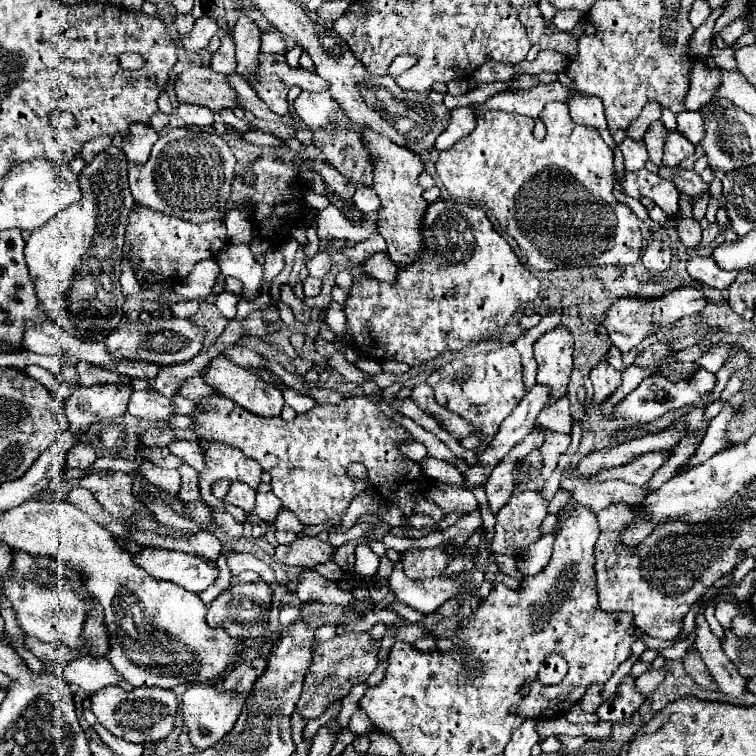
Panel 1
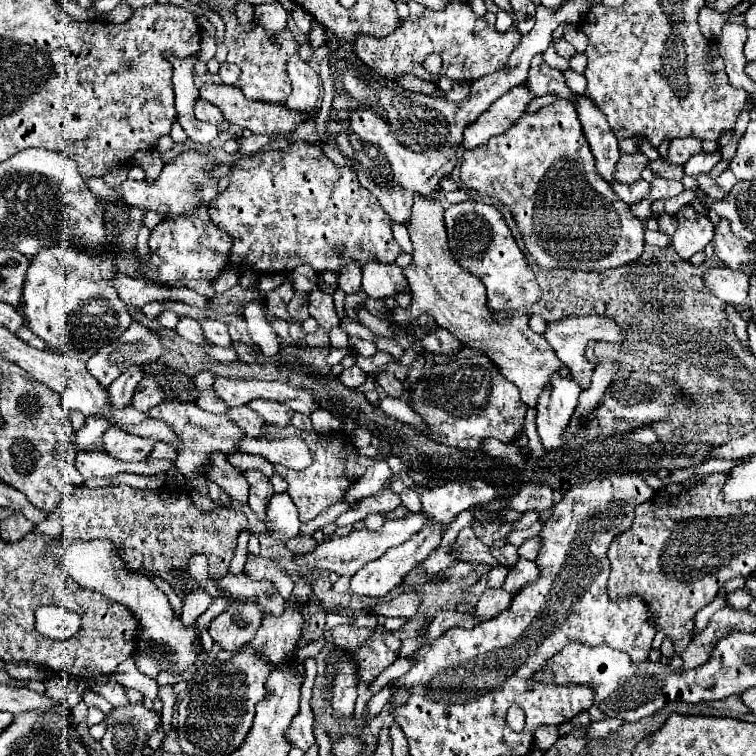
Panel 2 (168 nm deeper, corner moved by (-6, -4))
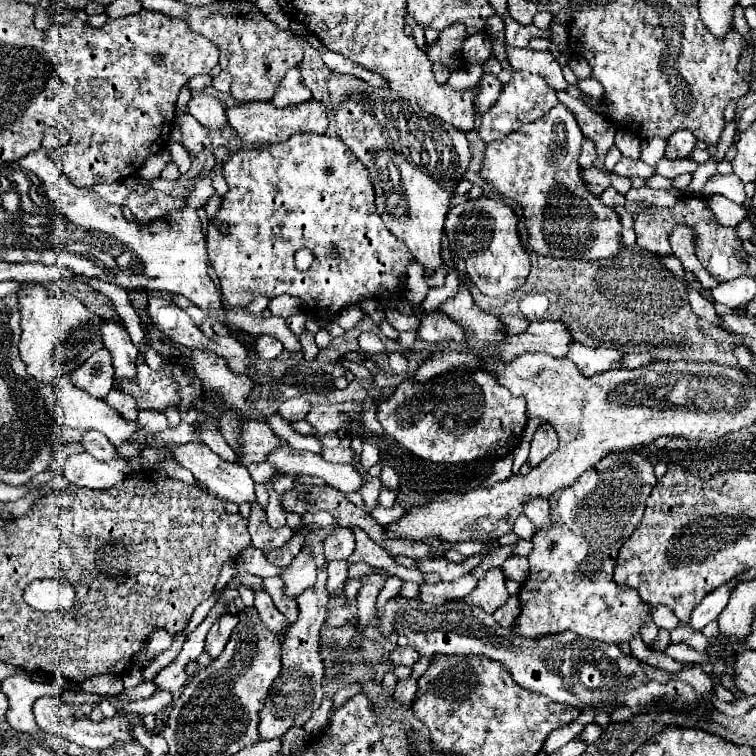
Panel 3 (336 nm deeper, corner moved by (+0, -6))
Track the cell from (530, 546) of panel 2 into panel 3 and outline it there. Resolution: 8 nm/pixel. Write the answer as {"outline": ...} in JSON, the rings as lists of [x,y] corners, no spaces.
{"outline":[[[510,556],[504,564],[502,564],[502,570],[504,570],[504,574],[508,576],[508,578],[512,578],[512,580],[516,580],[518,584],[520,582],[524,582],[524,578],[526,578],[526,574],[528,574],[528,560],[524,558],[524,556]]]}

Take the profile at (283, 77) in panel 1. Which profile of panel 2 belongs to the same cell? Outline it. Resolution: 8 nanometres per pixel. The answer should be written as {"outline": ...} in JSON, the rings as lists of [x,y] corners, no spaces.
{"outline":[[[220,6],[218,10],[220,18],[224,20],[224,42],[228,46],[228,60],[232,64],[238,64],[242,74],[238,80],[238,88],[244,92],[246,98],[250,100],[262,100],[262,102],[274,102],[282,104],[290,96],[290,78],[286,72],[286,62],[292,54],[298,52],[298,42],[294,34],[286,28],[276,36],[268,36],[268,32],[254,24],[252,28],[246,28],[238,22],[236,14],[232,10],[226,10]]]}

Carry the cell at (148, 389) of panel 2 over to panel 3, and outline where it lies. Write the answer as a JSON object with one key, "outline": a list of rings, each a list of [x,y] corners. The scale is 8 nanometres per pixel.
{"outline":[[[112,388],[106,398],[108,398],[108,404],[112,404],[120,412],[120,416],[124,416],[126,420],[136,420],[138,418],[140,410],[136,406],[136,400],[130,394],[124,394],[122,390]]]}

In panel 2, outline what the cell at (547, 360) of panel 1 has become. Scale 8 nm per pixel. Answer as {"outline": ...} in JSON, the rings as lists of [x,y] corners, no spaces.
{"outline":[[[562,376],[552,378],[550,386],[540,394],[536,426],[546,452],[562,450],[562,434],[570,424],[570,418],[578,404],[578,396],[580,388],[574,386],[574,380]]]}

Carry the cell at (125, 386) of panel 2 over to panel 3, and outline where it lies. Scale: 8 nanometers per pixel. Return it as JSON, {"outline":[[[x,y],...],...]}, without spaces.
{"outline":[[[106,320],[104,322],[104,346],[112,352],[112,364],[114,364],[114,380],[126,380],[136,376],[136,360],[138,360],[138,348],[132,344],[128,332],[118,326],[118,322]]]}

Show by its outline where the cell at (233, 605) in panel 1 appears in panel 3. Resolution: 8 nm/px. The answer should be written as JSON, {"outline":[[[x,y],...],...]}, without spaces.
{"outline":[[[224,614],[224,618],[220,618],[220,620],[208,630],[208,634],[206,634],[206,646],[204,646],[204,648],[206,648],[206,652],[208,652],[212,658],[220,656],[220,652],[224,650],[228,638],[230,638],[230,634],[232,634],[232,630],[236,628],[236,624],[238,624],[238,618],[236,618],[236,616]]]}

